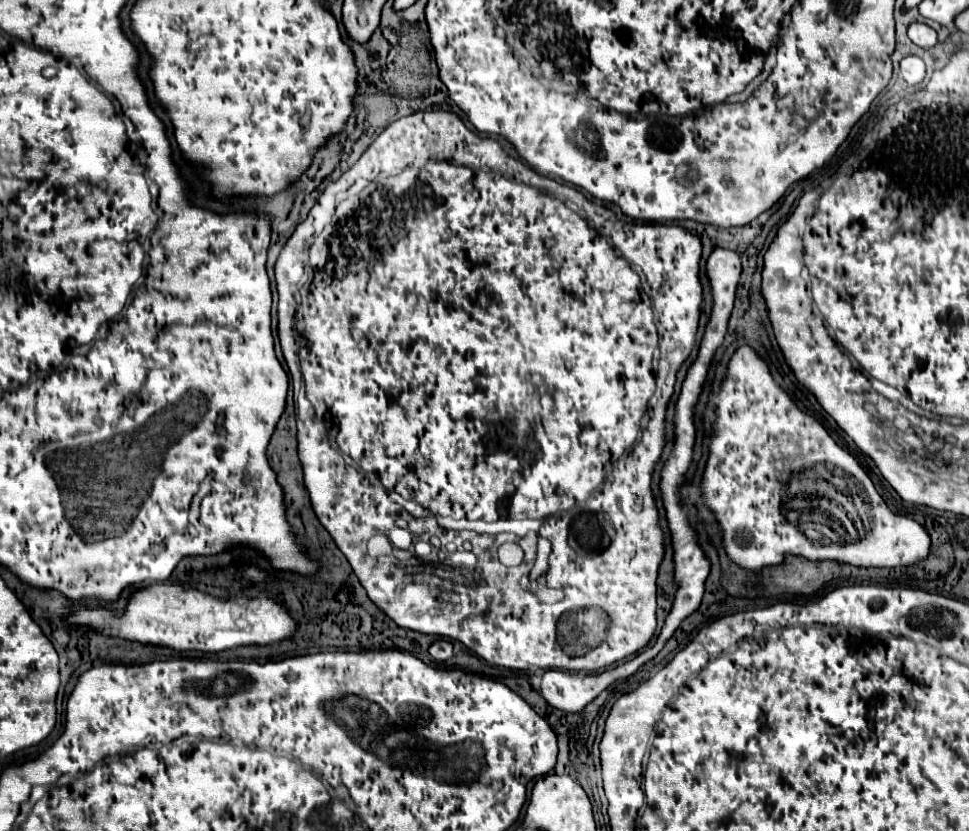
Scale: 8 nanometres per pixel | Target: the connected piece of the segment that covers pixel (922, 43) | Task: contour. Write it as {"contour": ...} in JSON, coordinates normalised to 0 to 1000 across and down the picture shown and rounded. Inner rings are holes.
{"contour":[[[942,28],[938,32],[938,47],[950,59],[961,59],[967,54],[967,40],[955,28]]]}

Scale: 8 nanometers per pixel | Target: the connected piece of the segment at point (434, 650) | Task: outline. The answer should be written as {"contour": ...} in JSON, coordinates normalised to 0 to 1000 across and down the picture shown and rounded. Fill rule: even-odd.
{"contour":[[[451,769],[445,779],[443,779],[443,788],[449,793],[449,795],[461,795],[465,788],[467,788],[467,776],[459,769]]]}

